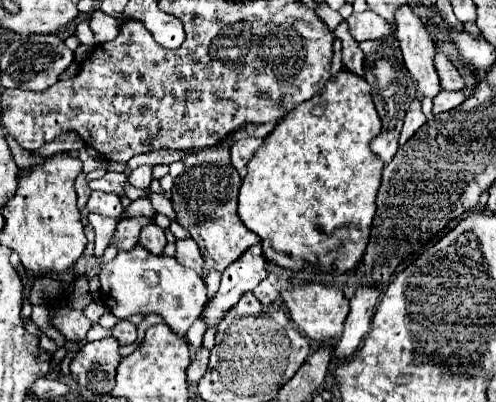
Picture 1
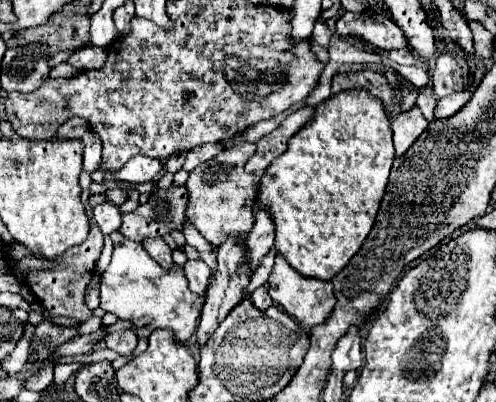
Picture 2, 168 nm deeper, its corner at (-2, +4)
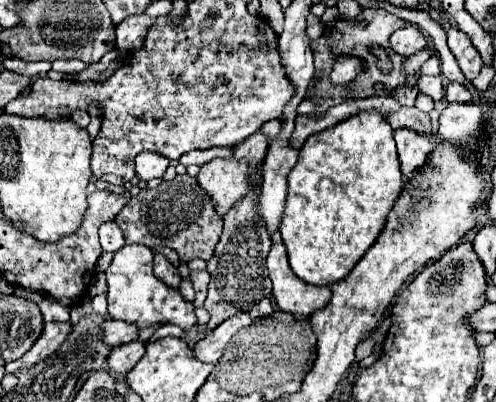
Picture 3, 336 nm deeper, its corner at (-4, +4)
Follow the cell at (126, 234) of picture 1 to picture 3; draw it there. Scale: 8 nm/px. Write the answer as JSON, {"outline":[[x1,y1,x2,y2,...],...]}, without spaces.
{"outline":[[188,174,162,182,156,188,142,190,138,198,130,200,120,210,116,222,126,242,144,244,148,248,170,246,180,254,182,262,192,258,210,260,222,234,222,218,214,212,210,196,206,196,206,192,202,192,202,188,196,184,196,178,190,178]]}

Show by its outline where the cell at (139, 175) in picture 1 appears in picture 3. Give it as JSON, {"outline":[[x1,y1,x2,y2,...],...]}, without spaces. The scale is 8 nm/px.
{"outline":[[142,152,136,156,136,176,144,182,152,178,162,178,170,160,164,156,154,156,154,152]]}

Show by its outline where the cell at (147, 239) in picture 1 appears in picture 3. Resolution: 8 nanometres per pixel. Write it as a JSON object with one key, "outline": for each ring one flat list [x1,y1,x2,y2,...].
{"outline":[[164,254,154,256,154,274,164,284,170,284,170,288,178,288,178,284,180,284,180,274,178,274,176,266,172,266]]}

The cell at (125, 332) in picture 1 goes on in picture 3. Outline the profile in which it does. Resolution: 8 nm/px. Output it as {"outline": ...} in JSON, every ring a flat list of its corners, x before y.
{"outline":[[134,340,134,342,126,342,118,348,112,348,112,352,108,354,108,368,114,372,114,374,128,374,136,364,138,360,144,356,144,344]]}

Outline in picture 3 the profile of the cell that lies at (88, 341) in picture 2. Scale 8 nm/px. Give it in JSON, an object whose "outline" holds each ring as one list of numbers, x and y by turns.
{"outline":[[112,318,104,320,100,324,100,330,102,330,102,342,108,346,120,346,138,338,138,328,122,320,112,320]]}

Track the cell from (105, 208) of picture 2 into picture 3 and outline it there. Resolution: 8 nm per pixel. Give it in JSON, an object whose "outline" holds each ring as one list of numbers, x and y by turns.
{"outline":[[106,220,100,226,100,244,104,252,116,252,124,246,124,234,120,232,116,220]]}

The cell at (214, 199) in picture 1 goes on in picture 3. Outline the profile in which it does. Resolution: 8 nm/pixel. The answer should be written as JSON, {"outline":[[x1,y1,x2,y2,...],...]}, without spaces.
{"outline":[[256,132,254,136,250,136,250,140,244,140,242,144,236,146,234,150,234,156,230,160,226,158,214,158,210,160,208,164,204,164,200,168,200,174,198,174,198,184,206,190,206,194,212,198,212,204,216,208,216,214,218,216,226,216,226,212,238,202,242,200,244,196,248,196,250,190,254,190,256,186,250,182,250,174,258,172,262,168,262,162,264,162,264,156,266,156,266,150,268,150,268,140,262,132]]}

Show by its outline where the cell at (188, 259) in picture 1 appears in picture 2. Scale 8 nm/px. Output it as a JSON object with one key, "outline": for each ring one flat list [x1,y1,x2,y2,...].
{"outline":[[188,260,184,266,184,276,188,278,190,290,198,296,204,296,210,284,210,268,200,260]]}

